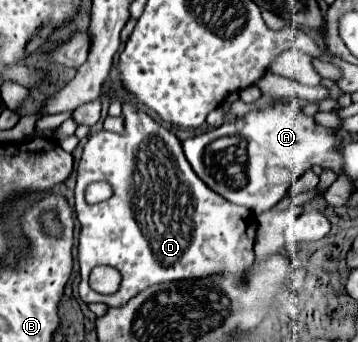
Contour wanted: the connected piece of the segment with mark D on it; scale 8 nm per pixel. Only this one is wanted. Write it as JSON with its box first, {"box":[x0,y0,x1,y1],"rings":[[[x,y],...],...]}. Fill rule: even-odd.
{"box":[76,102,256,306],"rings":[[[124,102],[124,132],[96,132],[90,134],[84,144],[80,166],[78,166],[78,182],[76,182],[76,218],[82,224],[80,240],[78,240],[78,262],[80,262],[80,298],[90,302],[104,302],[108,306],[122,306],[140,290],[170,282],[170,280],[186,280],[186,278],[204,278],[208,274],[230,272],[240,274],[254,262],[254,238],[256,238],[256,220],[254,214],[244,208],[220,198],[220,194],[212,192],[200,178],[192,172],[188,164],[182,142],[164,126],[154,122],[146,112],[138,110],[136,104]],[[92,182],[108,182],[112,186],[112,196],[98,204],[88,204],[84,198],[84,190]],[[94,266],[112,266],[120,272],[122,282],[114,294],[98,294],[88,286],[88,274]]]}

